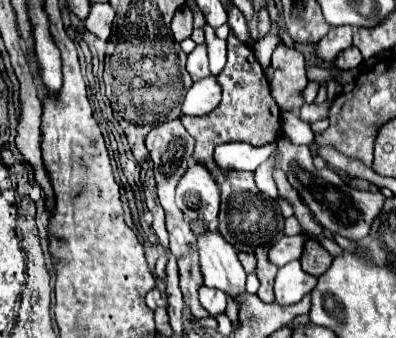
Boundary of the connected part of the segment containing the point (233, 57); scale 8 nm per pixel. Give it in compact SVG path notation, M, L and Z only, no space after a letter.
M230 30L228 34L228 62L224 70L218 74L218 84L222 86L222 100L220 104L202 118L190 118L181 115L180 122L186 128L186 132L196 140L196 162L206 166L210 172L218 170L218 164L212 160L212 152L222 142L248 142L252 146L264 146L278 138L278 132L282 132L280 122L280 110L274 104L274 98L270 96L268 80L264 76L262 66L258 64L254 52L250 46L240 42Z

